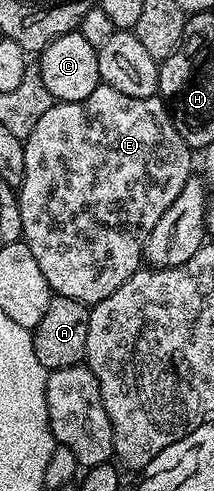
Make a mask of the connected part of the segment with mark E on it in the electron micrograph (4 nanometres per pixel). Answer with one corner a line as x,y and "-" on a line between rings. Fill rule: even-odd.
98,85
95,93
91,93
91,97
83,97
83,101
54,102
53,107
47,109
47,113
43,113
43,117
36,123
35,129
31,129
31,133
23,142
25,145
23,173
25,175
16,192
17,208
21,214
21,234
27,249
31,249
32,255
35,256
43,277
47,277
50,292
53,295
71,297
71,301
79,301
86,305
92,305
111,297
111,293
115,293
115,289
119,289
119,285
123,285
123,281
127,281
135,272
142,270
145,242
151,229
155,229
159,217
163,217
163,213
167,213
171,201
175,201
175,197
179,197
183,185
191,178
192,171
189,170
193,167
194,152
183,141
183,137
179,137
165,100
157,95
127,97
127,93
119,93
119,89

